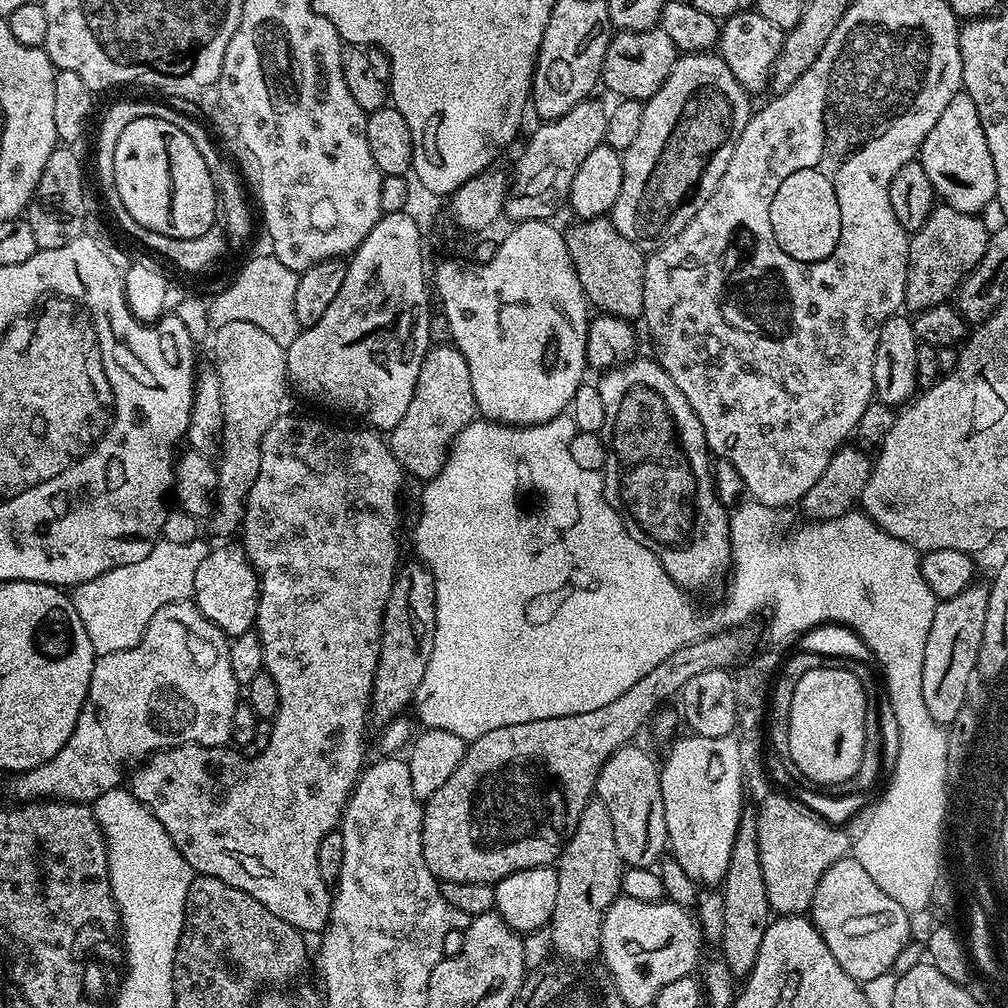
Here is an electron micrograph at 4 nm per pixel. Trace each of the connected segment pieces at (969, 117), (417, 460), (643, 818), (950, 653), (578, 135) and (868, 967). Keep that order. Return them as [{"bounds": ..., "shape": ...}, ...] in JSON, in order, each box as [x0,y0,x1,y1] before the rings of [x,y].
[{"bounds":[918,90,995,216],"shape":[[[963,90],[950,98],[946,110],[942,110],[938,122],[934,122],[934,130],[926,134],[918,162],[926,170],[926,178],[930,178],[937,197],[954,210],[974,216],[983,213],[983,208],[995,201],[994,158],[990,158],[990,146],[986,146],[974,102]]]},{"bounds":[390,344,478,482],"shape":[[[452,344],[438,345],[436,347],[429,347],[427,354],[424,356],[422,362],[422,370],[418,370],[418,382],[414,386],[414,398],[410,398],[410,406],[406,406],[406,414],[402,414],[402,422],[398,422],[398,426],[394,426],[390,433],[390,447],[394,458],[400,463],[401,469],[405,473],[408,472],[412,476],[417,476],[420,482],[427,482],[433,480],[436,475],[444,468],[445,462],[448,461],[452,442],[455,440],[457,434],[464,429],[465,426],[477,419],[478,413],[476,411],[476,399],[474,398],[474,390],[470,386],[470,366],[466,362],[466,358],[460,353]]]},{"bounds":[595,742,669,868],"shape":[[[629,742],[600,767],[596,776],[595,795],[610,810],[614,826],[614,846],[629,868],[652,868],[669,847],[666,814],[660,789],[660,769],[648,752]]]},{"bounds":[922,590,988,724],"shape":[[[965,590],[954,598],[940,600],[927,634],[926,650],[923,651],[922,698],[936,724],[954,716],[962,698],[962,688],[972,679],[977,667],[988,595],[983,591],[972,591]]]},{"bounds":[503,99,608,222],"shape":[[[595,99],[584,100],[574,110],[566,110],[562,118],[557,120],[546,120],[537,123],[537,128],[533,130],[532,137],[528,140],[528,145],[524,148],[524,153],[516,160],[516,173],[513,171],[510,176],[510,191],[507,200],[504,201],[503,215],[509,216],[512,222],[521,220],[547,220],[553,219],[552,215],[559,210],[567,201],[568,191],[574,182],[574,174],[578,166],[589,156],[590,150],[594,150],[599,144],[605,143],[608,112],[600,104],[595,104]]]},{"bounds":[810,858,909,982],"shape":[[[855,858],[834,862],[821,874],[814,890],[810,919],[830,954],[834,954],[834,962],[858,982],[889,971],[894,958],[909,943],[909,913],[879,888]]]}]

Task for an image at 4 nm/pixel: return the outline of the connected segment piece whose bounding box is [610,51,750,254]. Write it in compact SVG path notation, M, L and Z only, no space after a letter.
M690 52L681 55L666 82L649 100L643 101L642 120L638 134L628 149L622 152L622 188L618 202L614 202L610 213L613 226L629 242L634 242L641 252L651 254L674 238L706 206L706 198L714 194L730 154L742 134L750 115L749 93L738 86L738 80L730 74L719 54Z

